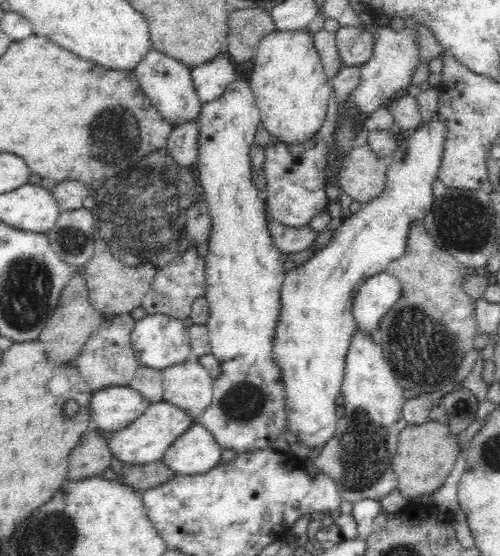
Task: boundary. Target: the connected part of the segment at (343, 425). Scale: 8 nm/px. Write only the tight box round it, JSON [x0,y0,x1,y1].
[312,327,408,504]

